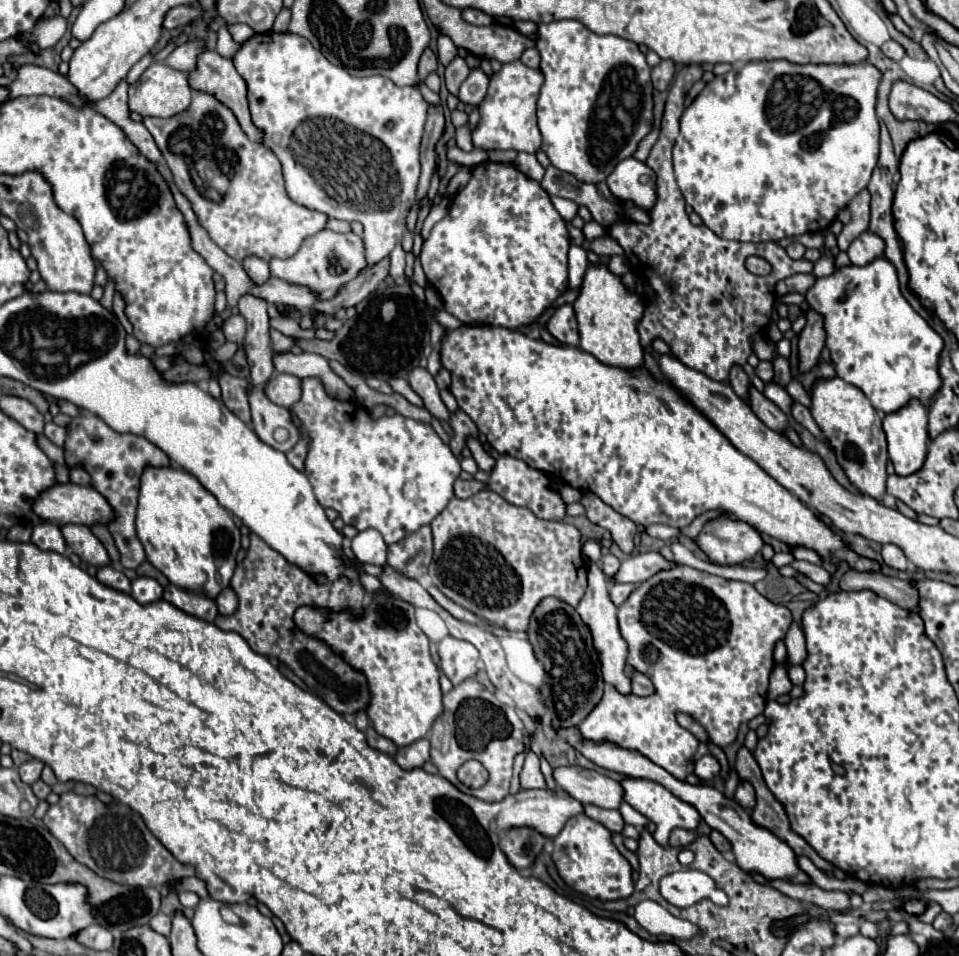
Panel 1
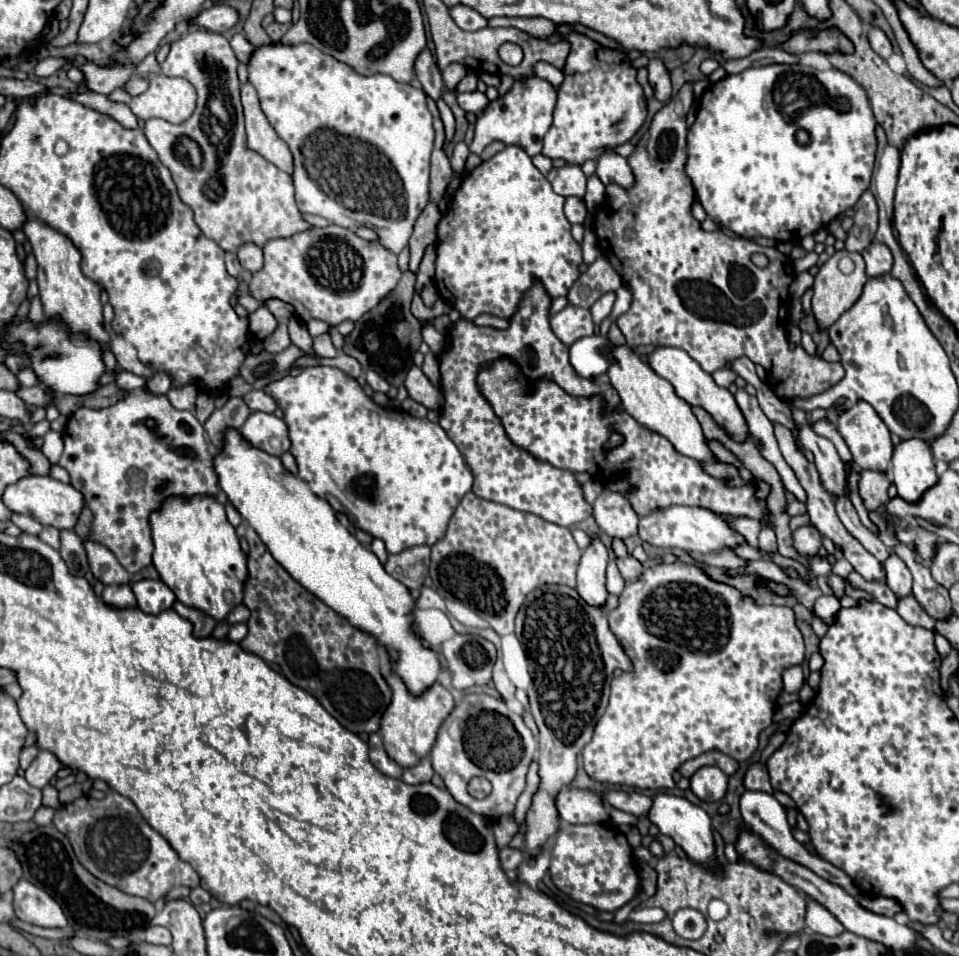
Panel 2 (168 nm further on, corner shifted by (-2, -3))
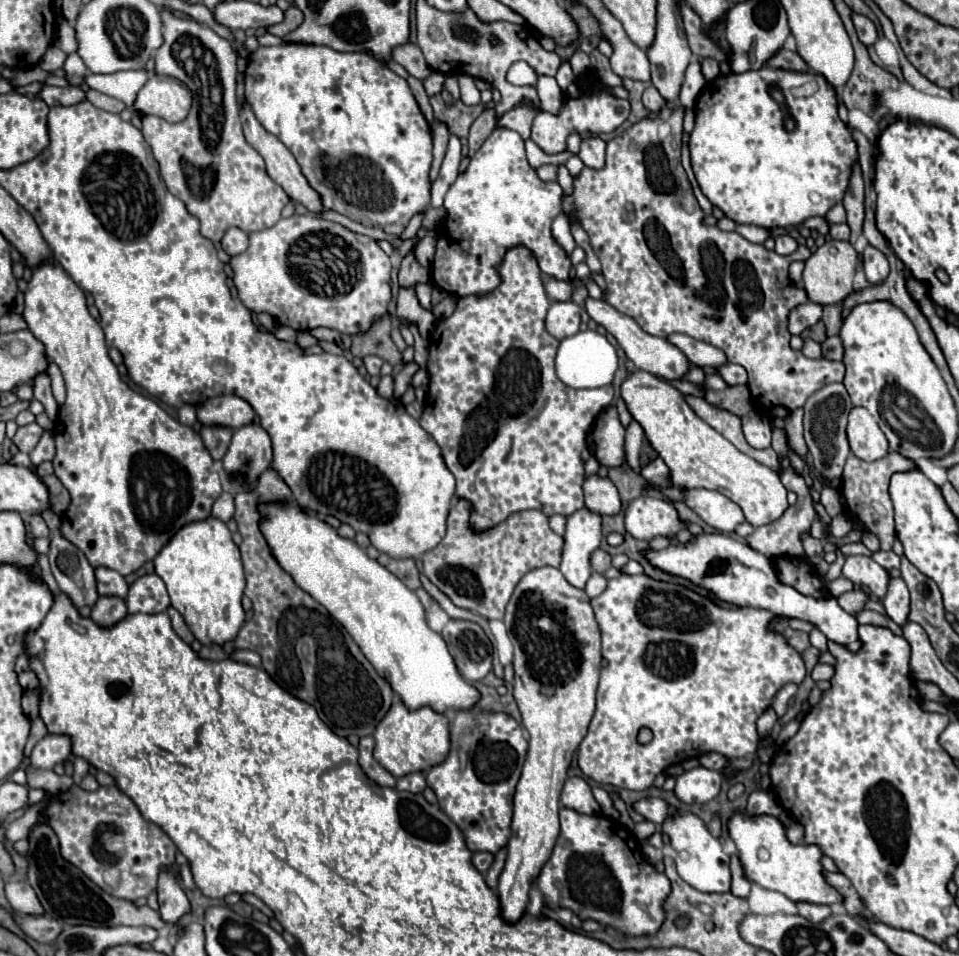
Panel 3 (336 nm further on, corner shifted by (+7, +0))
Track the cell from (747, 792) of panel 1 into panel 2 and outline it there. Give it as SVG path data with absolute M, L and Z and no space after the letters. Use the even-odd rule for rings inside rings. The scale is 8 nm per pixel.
M748 790L748 792L740 798L740 812L742 812L744 822L750 826L750 830L756 832L756 834L758 834L772 850L776 850L780 856L784 856L784 858L788 858L788 860L794 860L796 864L806 866L808 870L816 872L820 878L824 878L824 880L840 886L842 890L846 890L850 896L858 896L858 894L860 894L860 890L858 890L856 884L850 880L850 876L846 876L844 870L840 870L840 868L832 866L830 862L822 860L818 854L810 854L800 842L796 842L796 838L792 836L792 828L790 828L790 824L788 824L788 820L786 820L786 812L784 812L782 804L780 804L772 794Z

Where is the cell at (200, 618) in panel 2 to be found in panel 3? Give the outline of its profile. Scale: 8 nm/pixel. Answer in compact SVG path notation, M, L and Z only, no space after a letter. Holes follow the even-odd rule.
M169 607L167 609L167 615L171 617L171 623L173 623L173 629L175 629L175 633L185 641L185 643L191 643L195 637L193 637L193 633L189 631L189 627L187 627L187 623L185 623L185 619L181 617L181 613L177 611L177 609L173 609L173 607Z

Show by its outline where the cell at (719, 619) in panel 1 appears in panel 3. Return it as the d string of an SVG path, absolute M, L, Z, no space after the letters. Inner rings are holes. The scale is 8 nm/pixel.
M645 573L609 579L607 589L591 599L591 605L601 627L601 653L603 659L607 659L607 667L601 669L597 711L579 745L579 769L601 785L643 791L649 789L655 777L667 767L691 757L701 757L703 753L715 751L727 759L753 755L759 743L757 717L771 705L775 693L785 683L799 685L805 677L801 655L781 633L769 629L777 615L767 609L719 607L709 597L685 585L655 581ZM643 727L649 727L653 733L653 739L645 745L637 741Z

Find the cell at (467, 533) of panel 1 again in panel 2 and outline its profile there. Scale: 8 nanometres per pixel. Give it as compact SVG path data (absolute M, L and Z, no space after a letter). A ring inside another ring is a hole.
M468 492L458 504L448 532L442 540L432 546L432 562L430 562L430 578L432 588L446 600L456 600L460 604L470 606L480 618L484 618L496 634L504 636L514 632L514 616L520 610L524 598L542 584L566 584L570 588L576 586L576 570L582 550L574 542L570 528L550 524L540 516L530 512L520 512Z

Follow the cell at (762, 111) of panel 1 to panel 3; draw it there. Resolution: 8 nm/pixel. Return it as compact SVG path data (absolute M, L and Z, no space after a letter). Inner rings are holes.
M761 67L757 71L745 71L745 73L729 73L729 75L719 75L713 81L709 81L695 105L695 127L691 131L691 141L689 141L689 151L691 151L691 165L695 179L703 191L703 195L711 201L713 207L719 207L727 219L733 219L739 225L757 225L765 229L775 229L775 227L795 227L801 225L809 217L817 215L827 215L827 211L843 201L843 195L849 187L851 171L857 157L857 143L853 139L853 129L841 121L837 113L839 101L837 101L837 91L835 87L817 73L799 73L799 71L787 71L787 69L771 69L771 67Z

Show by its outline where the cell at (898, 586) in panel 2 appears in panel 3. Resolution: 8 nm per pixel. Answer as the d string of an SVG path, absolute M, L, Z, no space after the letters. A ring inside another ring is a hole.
M889 577L889 587L887 587L887 595L883 597L883 605L889 619L893 619L897 625L907 623L909 589L901 577Z

